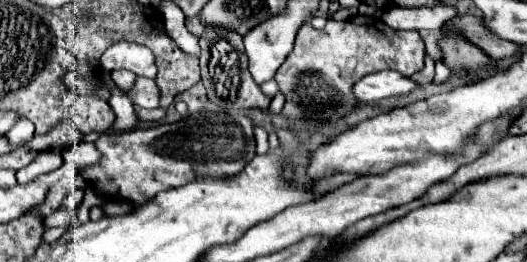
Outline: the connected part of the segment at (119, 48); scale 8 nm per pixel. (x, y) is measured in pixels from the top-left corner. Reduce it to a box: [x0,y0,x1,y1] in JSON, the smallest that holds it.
[101,41,157,79]

